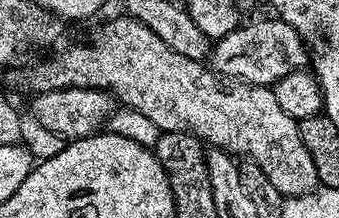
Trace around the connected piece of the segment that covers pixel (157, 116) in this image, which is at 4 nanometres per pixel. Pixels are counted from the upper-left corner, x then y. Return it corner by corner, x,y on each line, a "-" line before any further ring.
121,16
100,26
87,45
59,48
50,55
55,57
50,57
47,61
35,60
29,66
31,94
68,87
99,89
113,95
125,108
140,111
140,115
148,115
148,119
152,119
152,123
156,123
162,133
190,133
207,146
255,161
264,175
272,179
276,191
280,191
283,198
299,197
319,188
316,167
312,167
312,155
308,155
308,147
304,147
300,139
298,122
292,115
288,115
288,111
281,109
280,103
276,103
273,88
245,83
223,83
213,68
172,51
172,47
168,47
168,43
164,43
160,35
148,31
148,27
144,27
144,23
134,17

